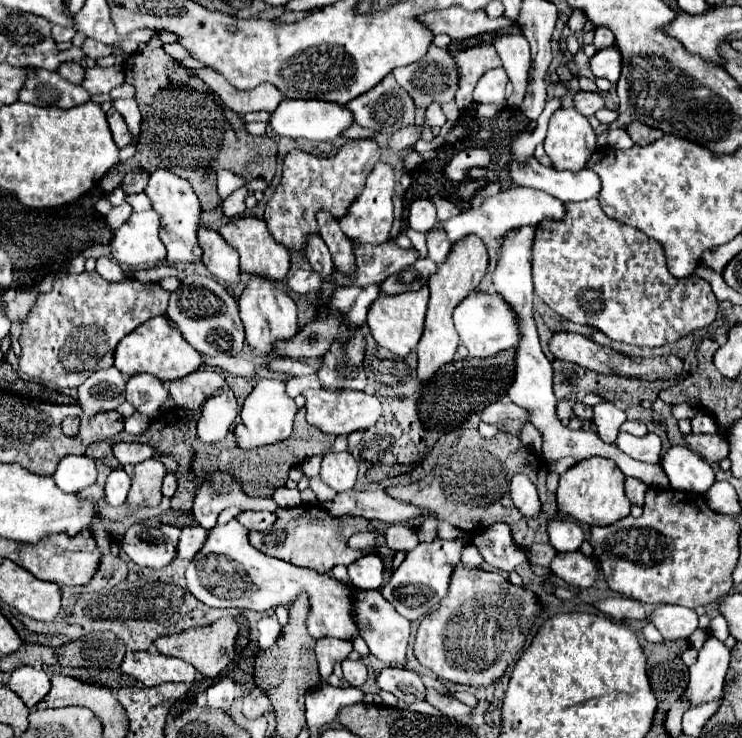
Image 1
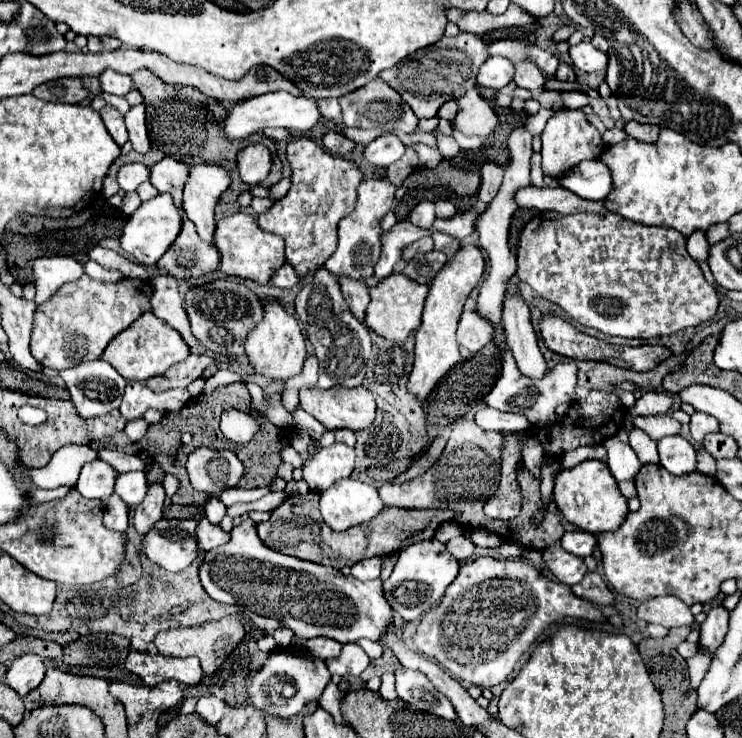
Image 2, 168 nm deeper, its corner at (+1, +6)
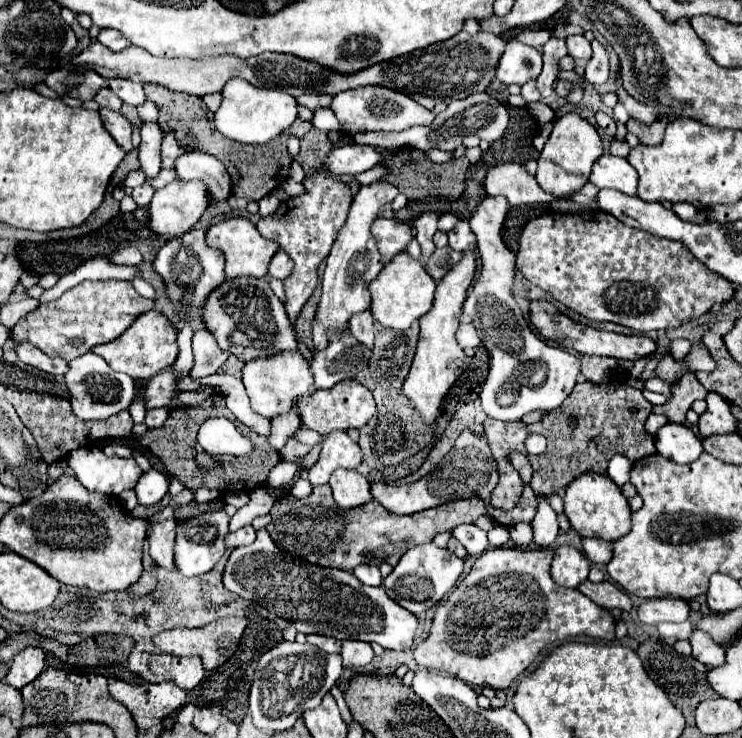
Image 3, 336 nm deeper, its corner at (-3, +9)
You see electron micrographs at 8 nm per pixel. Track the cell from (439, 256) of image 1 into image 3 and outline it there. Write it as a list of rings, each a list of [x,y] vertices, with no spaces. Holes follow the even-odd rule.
[[[460,220],[450,232],[448,232],[448,244],[452,250],[458,250],[458,252],[466,252],[466,250],[472,250],[476,248],[476,236],[474,232],[470,230],[468,222],[466,220]]]

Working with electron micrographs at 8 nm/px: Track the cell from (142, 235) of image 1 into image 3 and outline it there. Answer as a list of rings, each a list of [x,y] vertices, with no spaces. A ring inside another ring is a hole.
[[[174,180],[168,186],[154,192],[154,198],[148,206],[148,228],[156,236],[166,238],[166,240],[180,238],[200,220],[200,216],[206,208],[208,208],[208,192],[204,192],[204,184],[200,184],[198,180],[194,180],[194,182]]]

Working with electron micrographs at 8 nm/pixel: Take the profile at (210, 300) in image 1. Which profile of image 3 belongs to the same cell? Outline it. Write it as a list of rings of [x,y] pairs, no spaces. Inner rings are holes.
[[[238,278],[226,280],[220,288],[216,288],[208,296],[204,304],[202,320],[208,332],[210,332],[210,318],[212,324],[216,318],[216,332],[212,328],[212,336],[216,338],[220,348],[232,352],[242,362],[272,356],[272,352],[296,350],[296,340],[286,310],[270,290],[266,278],[242,278],[242,284]]]

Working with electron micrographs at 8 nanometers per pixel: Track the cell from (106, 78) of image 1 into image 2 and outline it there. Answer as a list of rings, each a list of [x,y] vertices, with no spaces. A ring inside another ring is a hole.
[[[110,69],[100,75],[100,85],[102,85],[102,91],[118,95],[118,97],[124,97],[134,89],[132,77],[116,73],[116,71],[110,71]]]

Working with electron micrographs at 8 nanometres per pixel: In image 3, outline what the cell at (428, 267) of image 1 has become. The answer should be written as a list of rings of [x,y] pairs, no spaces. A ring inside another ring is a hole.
[[[444,246],[444,248],[436,248],[434,254],[428,258],[428,262],[424,264],[426,272],[434,278],[434,280],[440,280],[458,260],[462,258],[462,254],[454,252],[450,246]]]

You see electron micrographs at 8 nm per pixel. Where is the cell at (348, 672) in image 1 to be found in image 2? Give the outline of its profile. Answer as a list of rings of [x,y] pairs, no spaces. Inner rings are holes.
[[[346,643],[342,647],[342,653],[338,657],[334,657],[334,659],[328,659],[326,663],[328,663],[328,669],[334,675],[340,675],[340,677],[354,675],[354,677],[358,677],[368,667],[370,659],[368,659],[366,651],[360,645]]]

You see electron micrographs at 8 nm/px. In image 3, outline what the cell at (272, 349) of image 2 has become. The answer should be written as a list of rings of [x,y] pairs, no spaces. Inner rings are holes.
[[[284,350],[284,352],[268,356],[268,358],[256,358],[256,360],[248,362],[242,368],[242,382],[250,396],[252,408],[266,418],[274,418],[278,414],[288,412],[292,408],[294,398],[314,392],[312,372],[310,372],[304,356],[298,350]]]

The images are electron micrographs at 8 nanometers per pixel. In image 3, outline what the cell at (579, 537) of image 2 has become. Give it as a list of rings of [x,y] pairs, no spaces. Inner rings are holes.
[[[582,538],[582,550],[594,564],[606,564],[612,558],[612,544],[600,538]]]

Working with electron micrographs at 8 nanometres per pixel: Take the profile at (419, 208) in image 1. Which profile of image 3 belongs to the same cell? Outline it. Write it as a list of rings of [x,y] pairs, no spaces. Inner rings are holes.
[[[424,212],[416,218],[414,222],[414,228],[416,228],[416,240],[420,242],[422,246],[422,260],[426,260],[432,252],[434,252],[434,242],[432,242],[432,236],[436,234],[438,230],[438,214],[436,212]]]

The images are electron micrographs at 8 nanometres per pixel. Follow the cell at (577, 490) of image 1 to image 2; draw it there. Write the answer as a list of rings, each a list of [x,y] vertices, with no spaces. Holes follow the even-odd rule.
[[[596,459],[582,461],[568,471],[560,471],[554,483],[554,501],[558,505],[558,511],[570,525],[594,535],[618,529],[628,515],[628,503],[620,495],[616,479],[612,479],[606,463]]]

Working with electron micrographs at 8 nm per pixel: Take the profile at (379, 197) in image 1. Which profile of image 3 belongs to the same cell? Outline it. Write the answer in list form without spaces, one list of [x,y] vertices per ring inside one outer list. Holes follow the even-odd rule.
[[[374,182],[368,186],[360,186],[358,194],[354,196],[354,202],[348,212],[348,220],[340,228],[332,252],[326,258],[326,268],[322,276],[322,298],[318,308],[318,318],[314,320],[314,352],[320,352],[328,346],[326,330],[344,330],[348,326],[348,320],[352,314],[368,310],[370,308],[370,292],[368,284],[380,274],[384,268],[382,256],[378,252],[378,246],[372,236],[372,224],[380,214],[380,208],[384,204],[390,204],[398,194],[398,188],[390,182]]]

